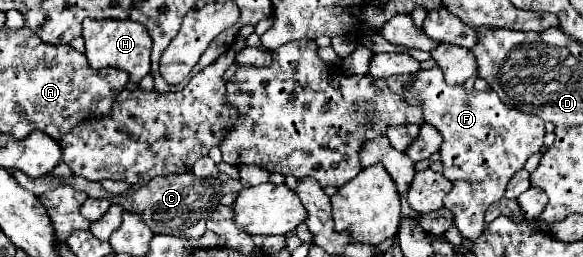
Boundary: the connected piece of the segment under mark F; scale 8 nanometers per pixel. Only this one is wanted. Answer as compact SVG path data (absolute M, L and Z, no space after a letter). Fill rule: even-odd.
M438 66L421 69L413 75L413 79L413 85L403 91L405 99L409 99L409 103L423 103L425 123L433 125L443 135L443 175L453 183L453 189L445 195L443 205L453 211L455 225L463 239L475 241L483 233L483 217L487 207L503 197L505 185L513 173L523 169L525 161L541 149L545 123L539 117L509 109L491 89L467 91L463 85L447 87L443 71Z

